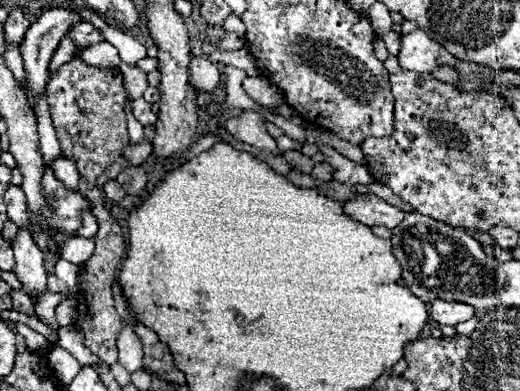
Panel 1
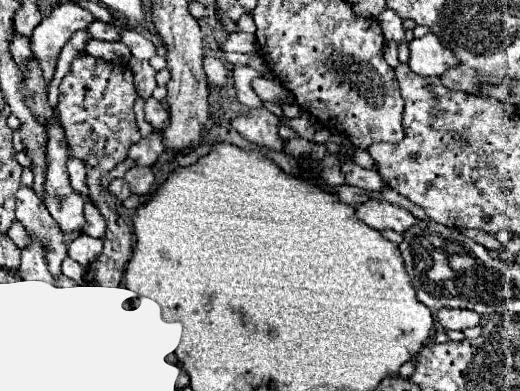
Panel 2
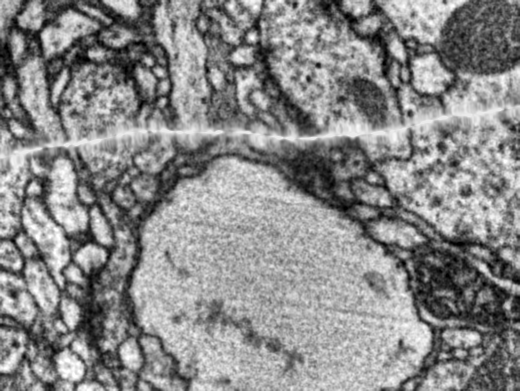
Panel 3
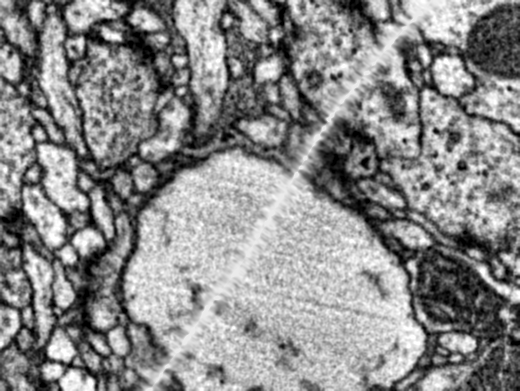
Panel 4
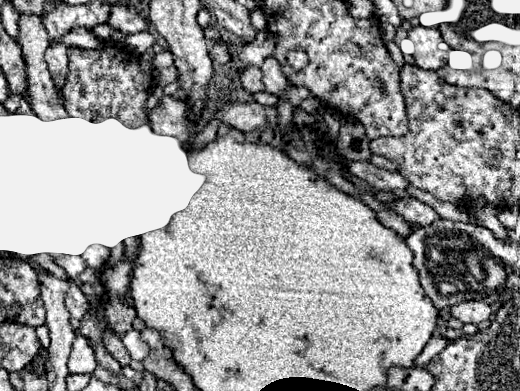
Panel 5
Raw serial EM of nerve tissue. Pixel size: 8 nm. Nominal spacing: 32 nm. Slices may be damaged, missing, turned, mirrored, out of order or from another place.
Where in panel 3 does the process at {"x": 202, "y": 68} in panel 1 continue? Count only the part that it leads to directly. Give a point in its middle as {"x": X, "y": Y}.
{"x": 217, "y": 77}

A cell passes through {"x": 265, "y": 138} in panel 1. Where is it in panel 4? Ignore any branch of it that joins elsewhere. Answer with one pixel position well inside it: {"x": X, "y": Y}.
{"x": 267, "y": 131}

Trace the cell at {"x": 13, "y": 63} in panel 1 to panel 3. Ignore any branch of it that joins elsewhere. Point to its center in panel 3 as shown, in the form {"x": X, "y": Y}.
{"x": 19, "y": 48}

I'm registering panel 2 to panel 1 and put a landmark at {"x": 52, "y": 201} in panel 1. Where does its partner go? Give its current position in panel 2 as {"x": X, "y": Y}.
{"x": 60, "y": 198}

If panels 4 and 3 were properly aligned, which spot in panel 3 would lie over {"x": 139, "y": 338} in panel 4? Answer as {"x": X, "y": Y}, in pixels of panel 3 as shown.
{"x": 148, "y": 350}

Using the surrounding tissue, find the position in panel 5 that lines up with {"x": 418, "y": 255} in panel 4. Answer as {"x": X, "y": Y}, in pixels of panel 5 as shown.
{"x": 419, "y": 230}

